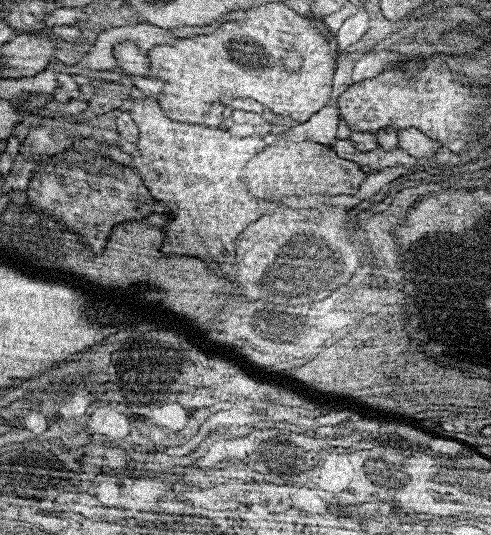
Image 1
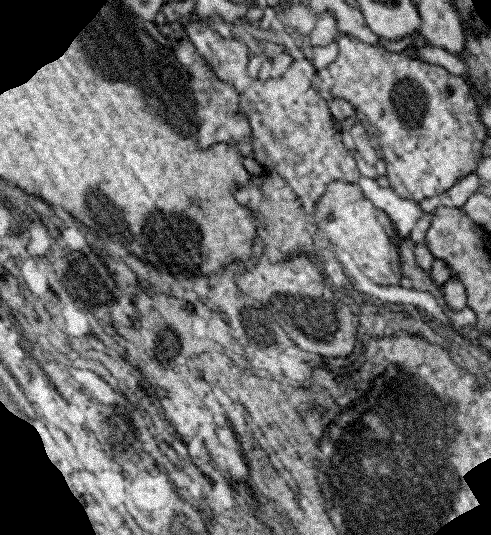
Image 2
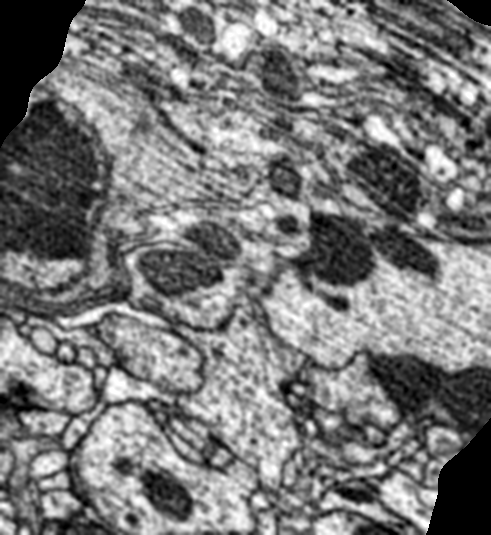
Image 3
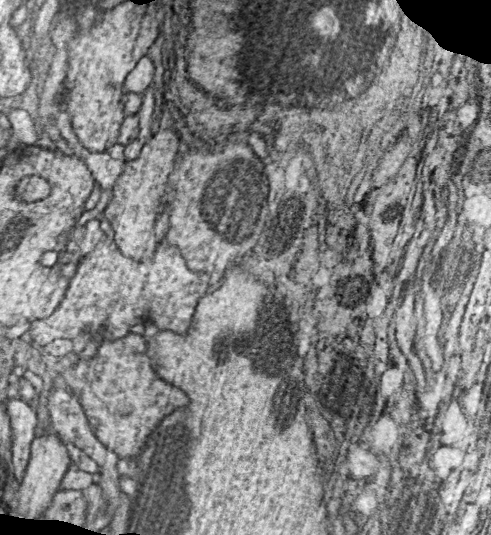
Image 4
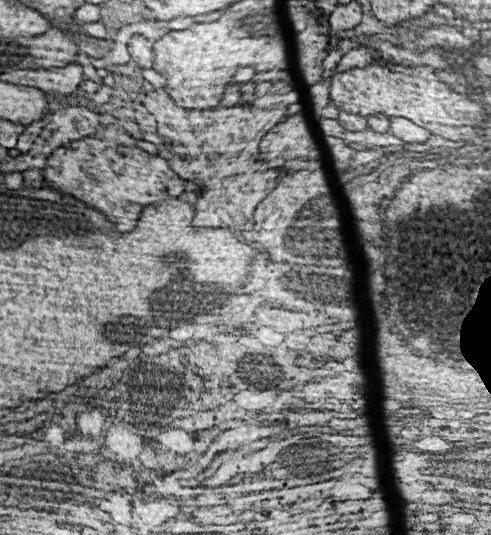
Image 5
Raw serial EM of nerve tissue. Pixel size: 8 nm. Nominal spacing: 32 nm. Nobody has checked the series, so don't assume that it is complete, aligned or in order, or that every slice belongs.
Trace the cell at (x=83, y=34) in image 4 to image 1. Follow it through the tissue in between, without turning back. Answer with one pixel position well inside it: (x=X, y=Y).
(x=425, y=93)

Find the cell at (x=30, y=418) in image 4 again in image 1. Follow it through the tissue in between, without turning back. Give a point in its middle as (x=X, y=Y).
(x=24, y=94)

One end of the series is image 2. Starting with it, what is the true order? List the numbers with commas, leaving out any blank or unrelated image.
2, 3, 1, 5, 4

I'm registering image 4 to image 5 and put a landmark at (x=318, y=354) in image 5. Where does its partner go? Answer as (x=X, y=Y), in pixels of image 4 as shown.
(x=345, y=245)

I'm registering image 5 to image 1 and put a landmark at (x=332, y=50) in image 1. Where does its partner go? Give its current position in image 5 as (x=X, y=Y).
(x=325, y=31)

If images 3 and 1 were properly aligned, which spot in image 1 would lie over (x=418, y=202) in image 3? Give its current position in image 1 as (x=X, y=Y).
(x=112, y=374)

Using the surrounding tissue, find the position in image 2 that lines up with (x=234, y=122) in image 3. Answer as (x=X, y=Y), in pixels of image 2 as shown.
(x=187, y=422)

